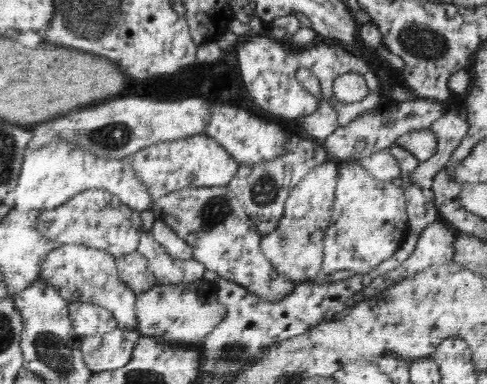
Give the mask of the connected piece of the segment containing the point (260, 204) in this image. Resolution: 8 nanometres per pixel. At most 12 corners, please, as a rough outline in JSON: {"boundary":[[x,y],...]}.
{"boundary":[[291,135],[282,156],[241,164],[227,186],[267,235],[322,143]]}

